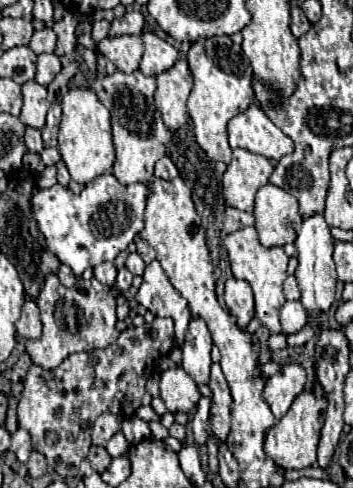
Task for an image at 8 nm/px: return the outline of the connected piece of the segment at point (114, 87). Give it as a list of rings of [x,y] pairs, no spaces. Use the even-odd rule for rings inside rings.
[[[115,71],[113,75],[95,77],[91,89],[97,93],[99,101],[111,113],[113,145],[115,145],[115,153],[117,153],[117,159],[113,165],[113,175],[123,185],[151,181],[153,167],[165,155],[167,143],[171,141],[171,131],[165,127],[165,123],[153,103],[155,77],[145,77],[141,71],[133,71],[131,75]]]

